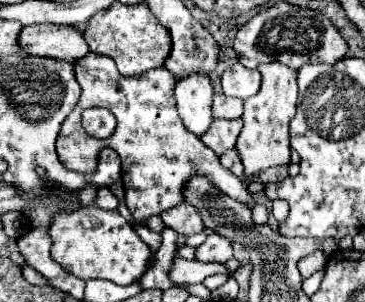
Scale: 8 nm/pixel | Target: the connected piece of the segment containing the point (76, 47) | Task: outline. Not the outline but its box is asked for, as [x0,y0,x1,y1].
[19,23,89,63]

